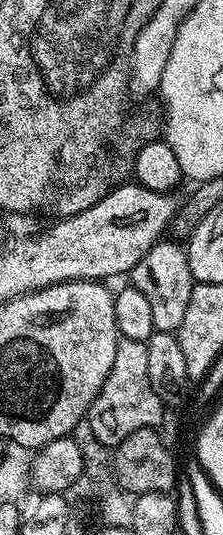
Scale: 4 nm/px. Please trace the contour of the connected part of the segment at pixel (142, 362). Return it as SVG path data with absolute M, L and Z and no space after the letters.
M121 338L117 342L117 354L113 354L113 366L109 366L109 374L87 411L85 419L92 426L95 440L107 450L118 448L127 432L133 428L140 428L140 424L153 424L159 419L159 401L147 384L148 355L144 341Z

